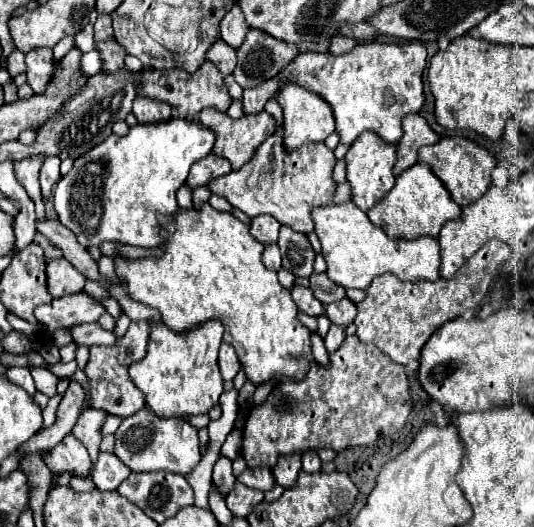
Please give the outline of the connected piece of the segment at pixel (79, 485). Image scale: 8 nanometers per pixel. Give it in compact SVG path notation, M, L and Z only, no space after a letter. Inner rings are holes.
M90 470L90 474L88 474L88 476L76 476L76 478L72 478L70 486L72 486L76 492L94 490L96 486L94 486L94 480L92 480L92 470Z

